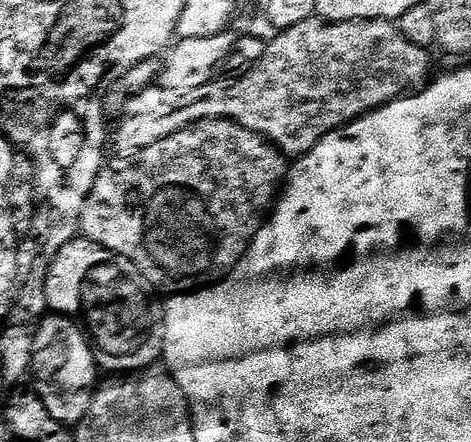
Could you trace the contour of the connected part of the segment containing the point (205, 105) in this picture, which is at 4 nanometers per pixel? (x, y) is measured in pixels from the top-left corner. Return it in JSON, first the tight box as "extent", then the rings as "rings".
{"extent":[116,16,433,156],"rings":[[[313,16],[302,20],[302,24],[294,24],[294,28],[286,28],[285,30],[279,31],[275,37],[276,39],[273,42],[269,41],[267,43],[262,60],[257,66],[253,66],[251,70],[247,71],[243,76],[237,77],[235,80],[228,80],[228,83],[213,80],[203,84],[200,88],[191,89],[173,89],[166,88],[161,84],[153,84],[147,86],[142,92],[138,92],[138,96],[134,96],[126,103],[123,115],[119,119],[119,122],[121,121],[120,127],[116,130],[116,146],[120,149],[119,153],[124,156],[135,154],[136,151],[146,148],[150,144],[158,144],[158,140],[166,140],[166,136],[174,136],[174,132],[182,132],[182,128],[193,126],[194,123],[201,122],[207,118],[228,118],[240,126],[245,126],[254,132],[258,132],[263,138],[268,139],[273,146],[276,146],[279,150],[283,150],[285,155],[293,156],[292,154],[296,154],[295,156],[303,156],[309,154],[330,132],[341,130],[344,126],[349,126],[356,118],[374,112],[394,100],[423,90],[433,77],[432,58],[428,55],[431,53],[425,47],[419,46],[418,44],[410,44],[410,40],[406,40],[406,36],[402,36],[400,27],[395,21],[325,22],[323,18]]]}

